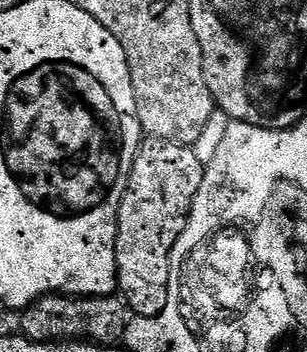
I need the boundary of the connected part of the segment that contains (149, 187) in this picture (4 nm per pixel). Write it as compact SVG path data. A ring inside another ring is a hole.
M146 138L137 151L117 214L117 285L134 316L155 317L167 309L169 254L187 225L195 193L199 193L199 185L203 185L204 172L205 164L195 157L192 146L184 143Z

